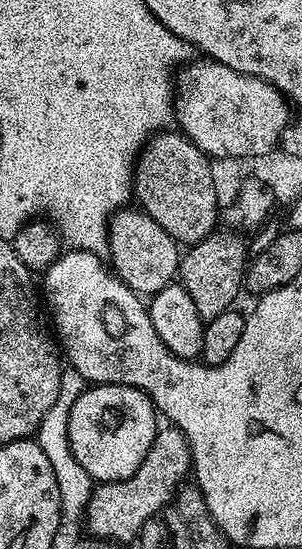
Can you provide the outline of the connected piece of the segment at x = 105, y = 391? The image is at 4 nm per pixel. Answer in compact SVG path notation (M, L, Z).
M100 383L88 387L70 410L68 436L75 459L94 481L121 482L143 464L159 429L157 409L137 386Z

